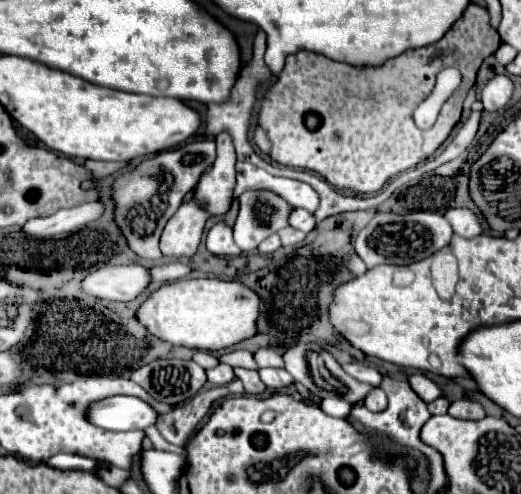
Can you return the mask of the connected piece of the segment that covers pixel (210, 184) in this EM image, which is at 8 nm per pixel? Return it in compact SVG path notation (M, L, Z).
M227 131L215 137L217 159L213 167L201 175L195 197L211 211L211 215L223 215L231 207L231 193L235 187L235 149Z

